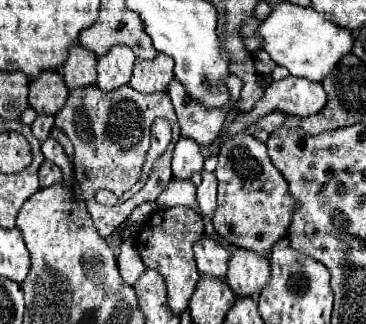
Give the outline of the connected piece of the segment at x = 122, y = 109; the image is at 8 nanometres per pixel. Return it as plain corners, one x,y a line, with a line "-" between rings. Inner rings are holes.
86,86
72,90
68,96
66,106
56,114
56,128
60,128
70,142
74,144
74,178
80,182
88,212
94,220
94,226
102,238
110,236
116,226
120,226
128,214
144,204
154,202
160,192
166,188
166,184
172,180
172,152
180,138
180,128
176,114
172,110
172,102
168,98
168,92
156,92
156,94
140,94
130,86
122,86
114,92
102,92
98,86
-
156,118
166,118
172,124
172,142
164,156
158,158
154,170
152,170
152,182
146,182
146,186
132,196
130,200
116,204
112,208
102,206
94,200
96,190
100,188
124,188
128,190
134,186
142,174
142,164
146,160
146,152
150,148
150,126

